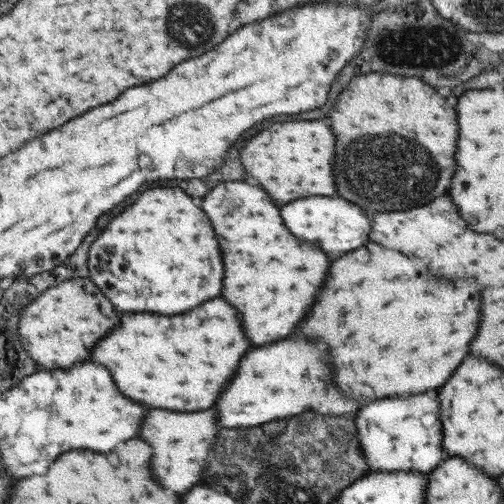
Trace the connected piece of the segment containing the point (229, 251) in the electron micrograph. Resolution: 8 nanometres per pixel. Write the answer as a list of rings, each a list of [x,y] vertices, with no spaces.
[[[224,182],[209,192],[201,200],[204,200],[204,212],[214,224],[226,260],[226,288],[222,296],[226,294],[226,300],[242,312],[246,334],[254,344],[270,344],[270,340],[286,338],[298,328],[298,324],[302,324],[316,304],[332,264],[328,254],[324,254],[314,242],[302,242],[292,236],[280,216],[280,210],[262,188],[246,182]]]

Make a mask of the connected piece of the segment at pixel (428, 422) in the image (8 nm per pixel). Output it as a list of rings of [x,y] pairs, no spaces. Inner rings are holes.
[[[439,388],[430,392],[396,398],[380,398],[364,404],[354,418],[358,429],[358,443],[366,458],[367,472],[418,471],[429,473],[442,460],[447,459],[443,450],[442,420]]]

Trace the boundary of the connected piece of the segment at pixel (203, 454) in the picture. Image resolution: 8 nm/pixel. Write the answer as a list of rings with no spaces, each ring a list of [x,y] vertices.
[[[150,410],[140,438],[152,442],[156,448],[156,456],[152,458],[152,470],[158,476],[164,488],[174,492],[186,492],[202,478],[212,446],[216,444],[216,434],[220,432],[218,412],[202,410],[202,412],[168,412],[168,410]]]

